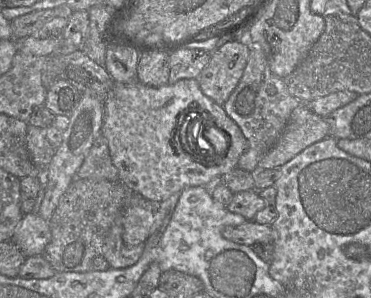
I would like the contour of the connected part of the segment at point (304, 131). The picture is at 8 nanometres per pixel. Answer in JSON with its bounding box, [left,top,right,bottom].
[258,104,330,168]

